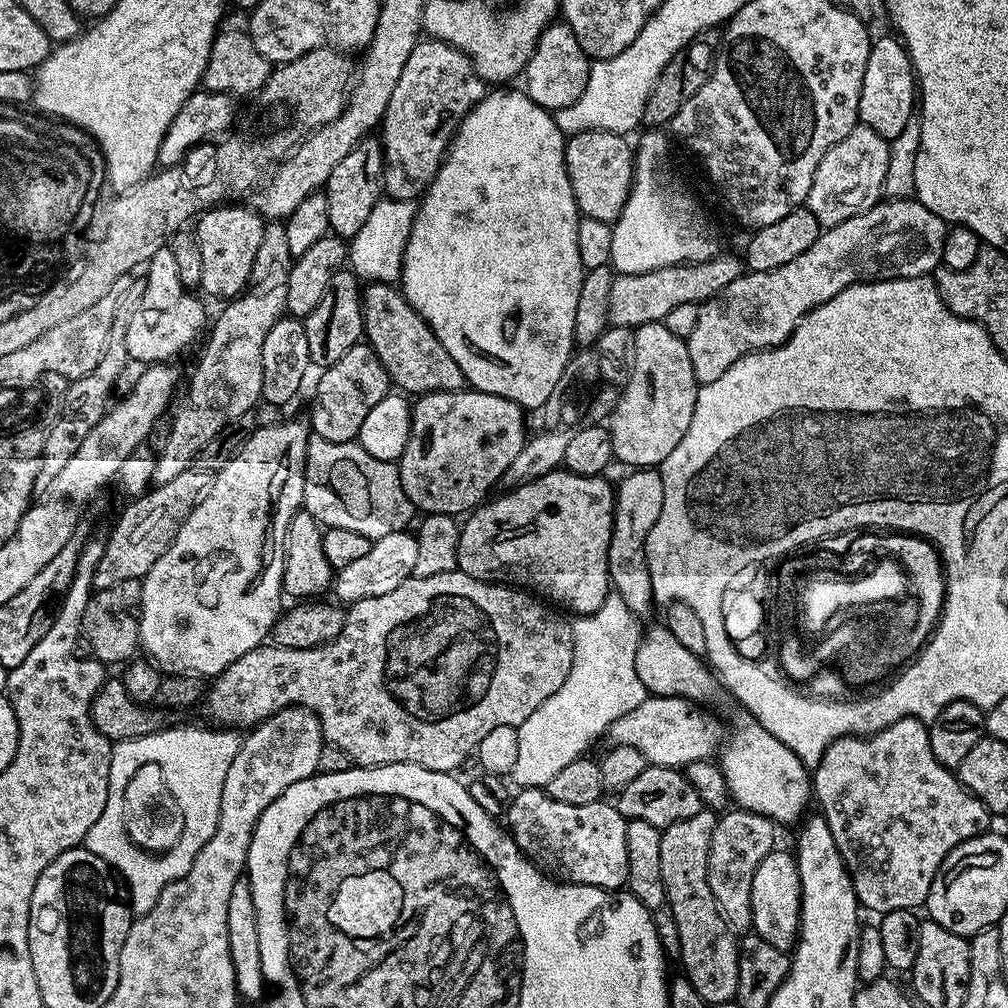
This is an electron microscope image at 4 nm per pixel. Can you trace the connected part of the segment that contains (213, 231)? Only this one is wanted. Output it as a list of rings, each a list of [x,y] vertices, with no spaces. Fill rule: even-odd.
[[[232,202],[227,206],[209,208],[207,212],[200,213],[195,221],[197,224],[194,224],[198,246],[202,250],[200,288],[205,297],[217,296],[220,302],[227,302],[241,295],[249,287],[254,258],[266,223],[255,208],[239,208],[238,205],[239,203]]]

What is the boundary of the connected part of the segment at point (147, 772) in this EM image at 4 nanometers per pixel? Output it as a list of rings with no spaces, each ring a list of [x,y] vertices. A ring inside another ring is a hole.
[[[192,724],[186,725],[185,728],[165,726],[154,734],[146,734],[129,740],[118,740],[113,743],[106,810],[102,810],[102,818],[98,818],[98,822],[94,822],[94,826],[90,826],[83,847],[89,848],[94,854],[98,854],[98,858],[105,860],[108,867],[118,873],[121,881],[124,879],[128,883],[128,892],[132,895],[130,907],[136,916],[145,916],[154,906],[154,902],[158,902],[158,894],[162,894],[162,890],[166,890],[166,886],[170,886],[170,882],[182,878],[186,874],[186,870],[190,870],[190,866],[194,866],[194,858],[198,858],[198,850],[202,850],[202,846],[206,846],[206,842],[210,842],[210,838],[218,826],[218,814],[222,806],[222,782],[226,782],[226,770],[230,770],[230,762],[234,762],[234,754],[238,754],[242,740],[235,731],[227,728],[207,727],[195,728]]]

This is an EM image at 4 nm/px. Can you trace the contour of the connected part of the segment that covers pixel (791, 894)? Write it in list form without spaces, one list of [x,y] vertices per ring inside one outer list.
[[[773,850],[758,862],[758,870],[754,870],[754,882],[750,886],[750,906],[752,907],[752,932],[760,936],[770,946],[778,946],[778,950],[791,953],[795,949],[800,935],[800,875],[796,869],[796,858],[791,851]]]

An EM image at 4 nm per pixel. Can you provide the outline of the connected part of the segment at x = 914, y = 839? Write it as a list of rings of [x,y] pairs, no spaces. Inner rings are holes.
[[[906,719],[889,724],[886,730],[874,733],[873,736],[841,736],[822,754],[822,758],[816,763],[814,775],[811,777],[814,789],[814,800],[820,803],[819,811],[822,813],[824,821],[830,826],[830,834],[834,834],[834,842],[842,854],[848,872],[852,876],[852,885],[856,891],[856,899],[861,905],[864,904],[875,914],[883,914],[890,910],[902,910],[903,908],[919,909],[927,901],[930,894],[930,882],[934,882],[934,874],[938,866],[962,842],[966,842],[975,836],[981,836],[983,832],[989,831],[990,813],[988,807],[973,792],[967,791],[959,782],[957,773],[951,768],[942,766],[934,758],[930,750],[928,741],[928,729],[925,721]]]

